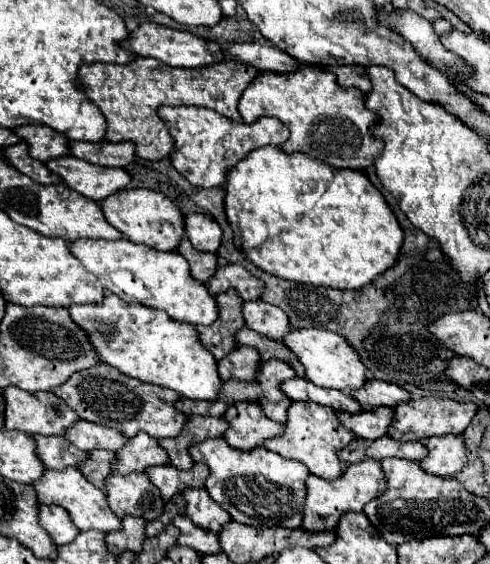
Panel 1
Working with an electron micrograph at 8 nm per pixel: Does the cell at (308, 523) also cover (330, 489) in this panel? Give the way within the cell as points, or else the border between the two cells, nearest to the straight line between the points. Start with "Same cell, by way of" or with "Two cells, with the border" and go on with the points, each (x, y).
Same cell, by way of (308, 512)

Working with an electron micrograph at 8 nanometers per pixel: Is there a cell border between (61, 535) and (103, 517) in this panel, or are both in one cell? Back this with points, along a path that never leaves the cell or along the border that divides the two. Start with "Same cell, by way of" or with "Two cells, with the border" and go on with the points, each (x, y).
Two cells, with the border (39, 505), (47, 504), (61, 506), (70, 515), (71, 521), (74, 523), (74, 526), (76, 526), (76, 528), (78, 528), (78, 530), (81, 531)

